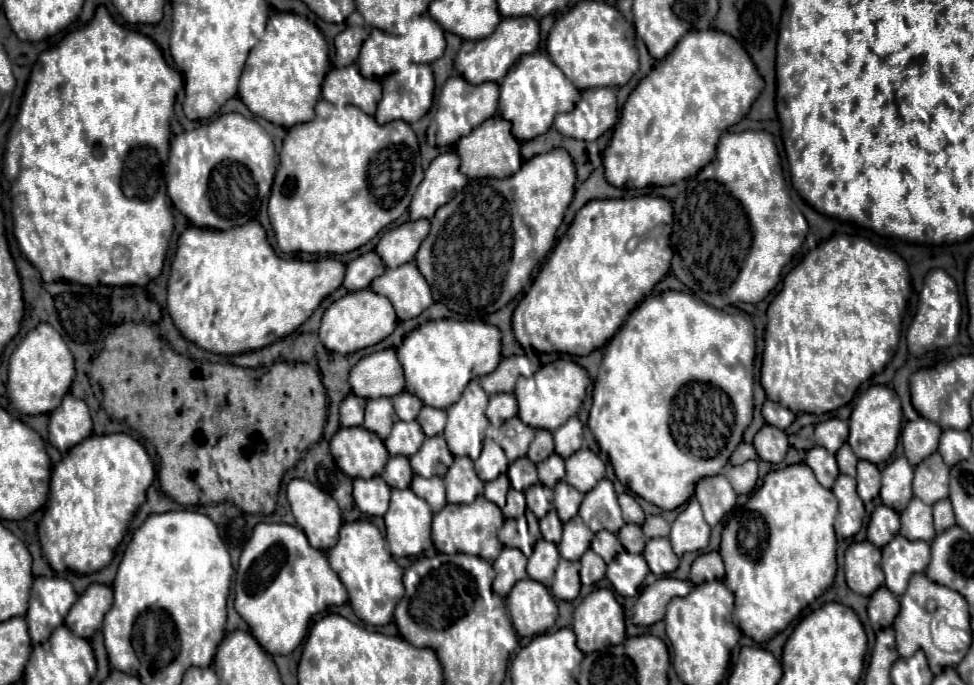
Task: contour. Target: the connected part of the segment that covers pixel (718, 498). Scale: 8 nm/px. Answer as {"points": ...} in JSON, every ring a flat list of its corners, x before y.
{"points":[[717,474,717,476,707,476,707,478,699,480,695,498,699,500,699,504,703,508,707,524,715,526,735,506,737,494,731,488,729,480,721,474]]}

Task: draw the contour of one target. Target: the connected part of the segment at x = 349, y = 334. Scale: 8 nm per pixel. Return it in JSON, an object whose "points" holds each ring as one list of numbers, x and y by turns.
{"points":[[359,290,359,292,349,292,337,302,333,302,323,318,321,318,321,328,319,328,319,338,325,344,327,350,339,352,339,354,349,354,363,350,367,346,375,346,383,338,387,338,397,324,395,310,391,302,385,296,379,296,371,290]]}

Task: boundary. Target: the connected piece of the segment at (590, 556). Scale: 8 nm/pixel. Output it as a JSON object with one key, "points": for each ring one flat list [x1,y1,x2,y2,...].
{"points":[[591,548,581,556,581,582,585,586,595,584,605,578,605,562,601,556,591,552]]}

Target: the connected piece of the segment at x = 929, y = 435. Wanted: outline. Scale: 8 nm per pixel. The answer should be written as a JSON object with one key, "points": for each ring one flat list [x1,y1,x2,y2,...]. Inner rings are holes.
{"points":[[917,418,915,422,909,422,903,428,903,434,901,434,901,442,903,442,903,448,905,448,905,458,913,466,919,464,931,452,937,450,939,436,941,436,941,428,927,418]]}

